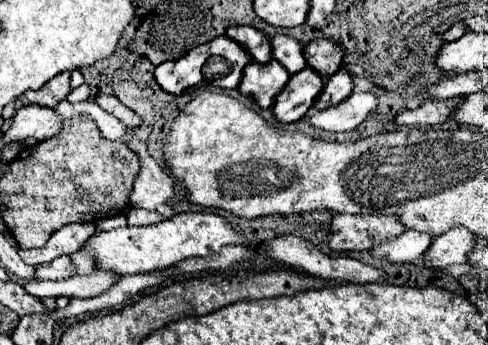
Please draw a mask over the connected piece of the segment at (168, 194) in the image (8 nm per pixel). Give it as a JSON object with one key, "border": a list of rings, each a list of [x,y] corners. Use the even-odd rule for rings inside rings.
{"border":[[[138,143],[136,151],[142,161],[142,169],[134,183],[130,205],[154,211],[158,205],[168,203],[176,195],[176,179],[148,155],[146,143]]]}

